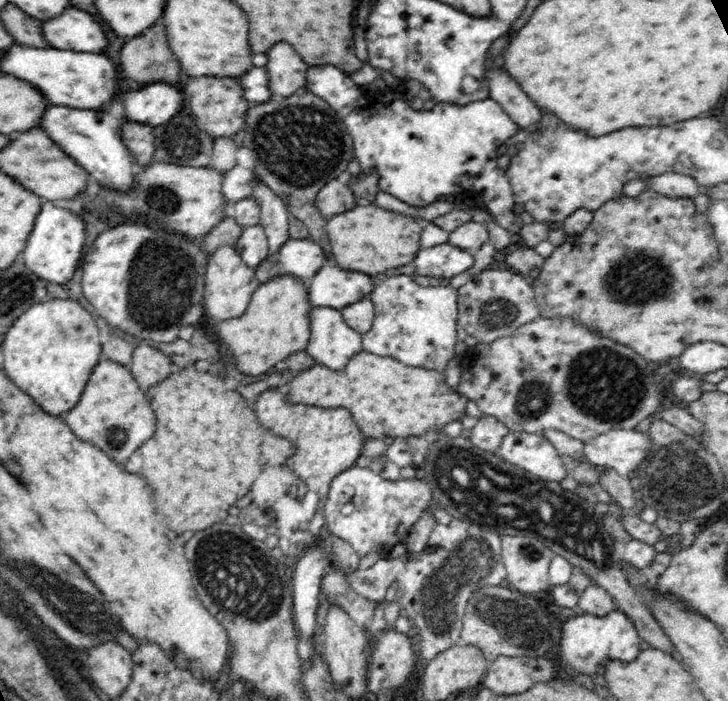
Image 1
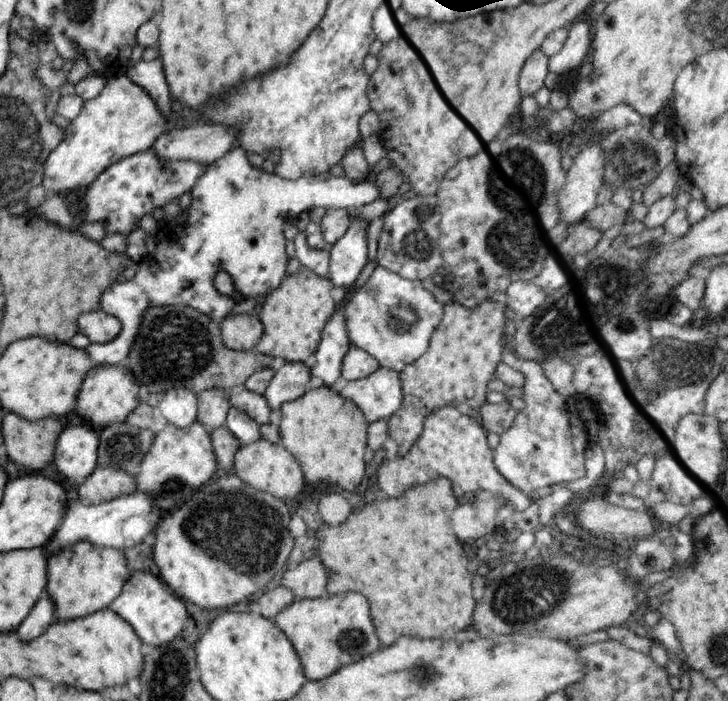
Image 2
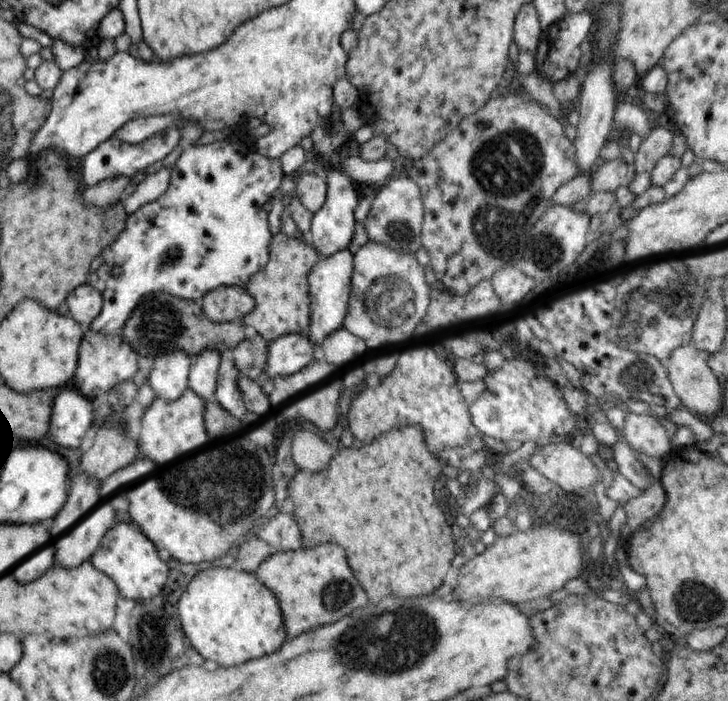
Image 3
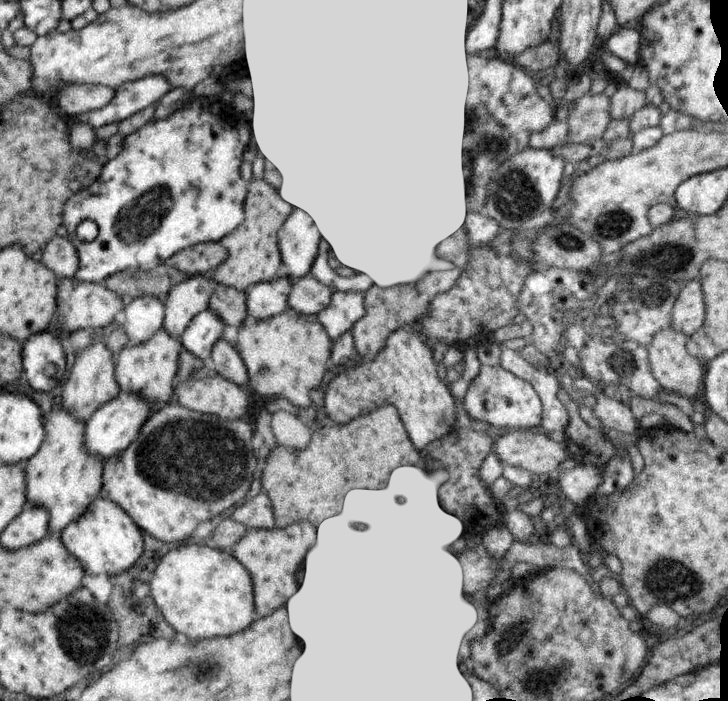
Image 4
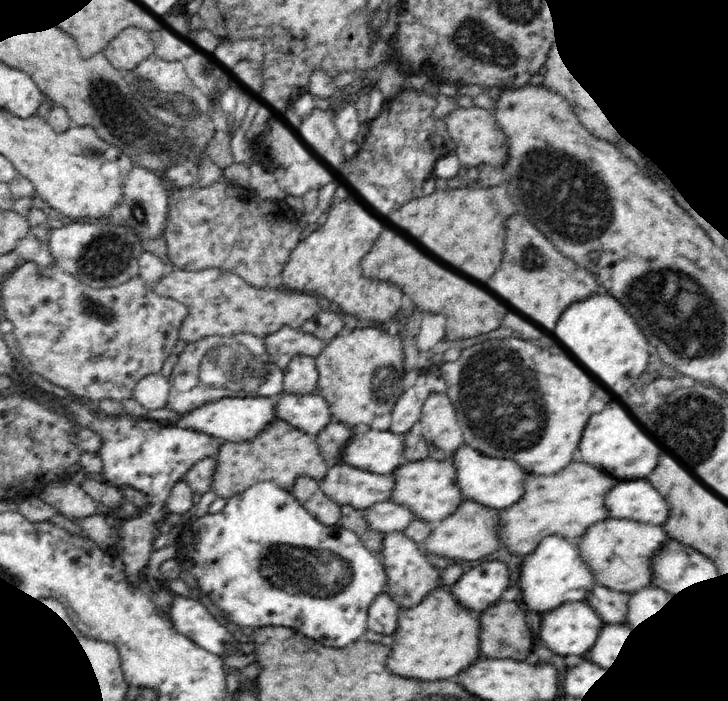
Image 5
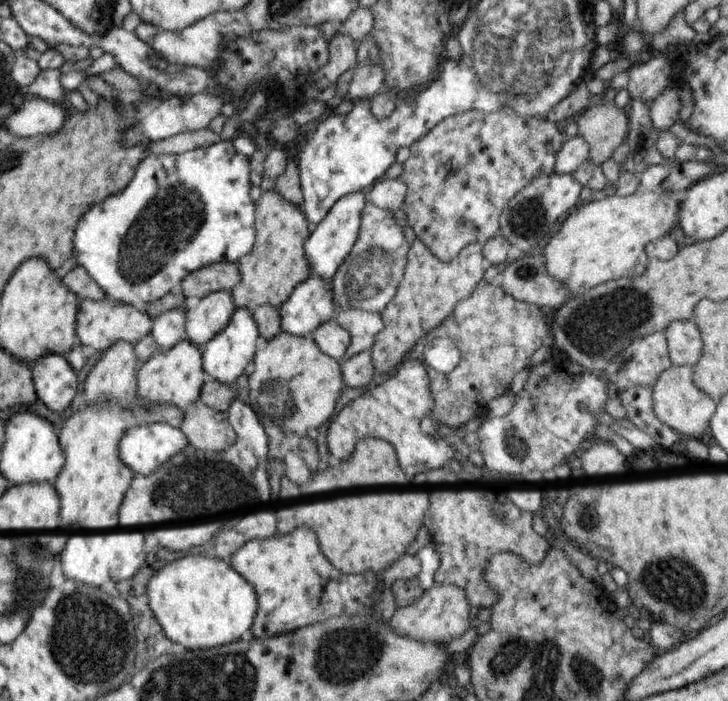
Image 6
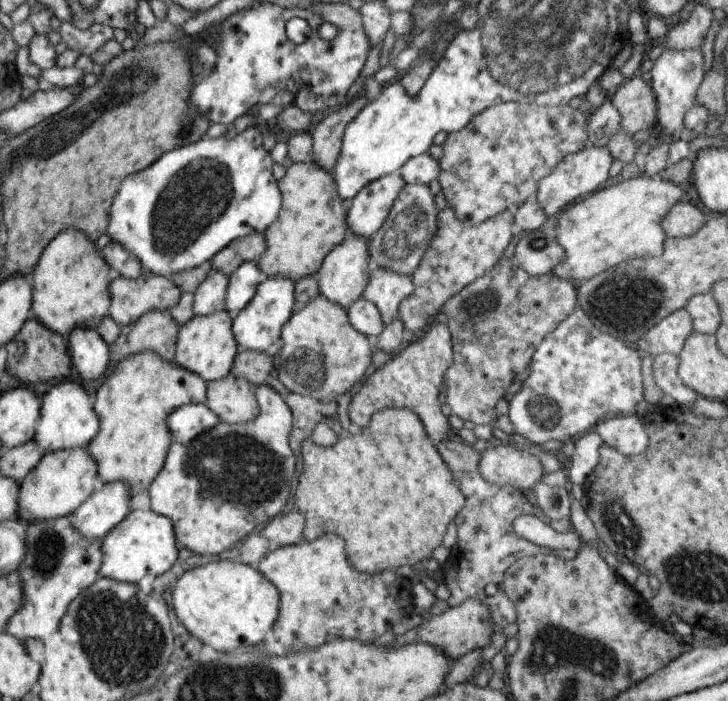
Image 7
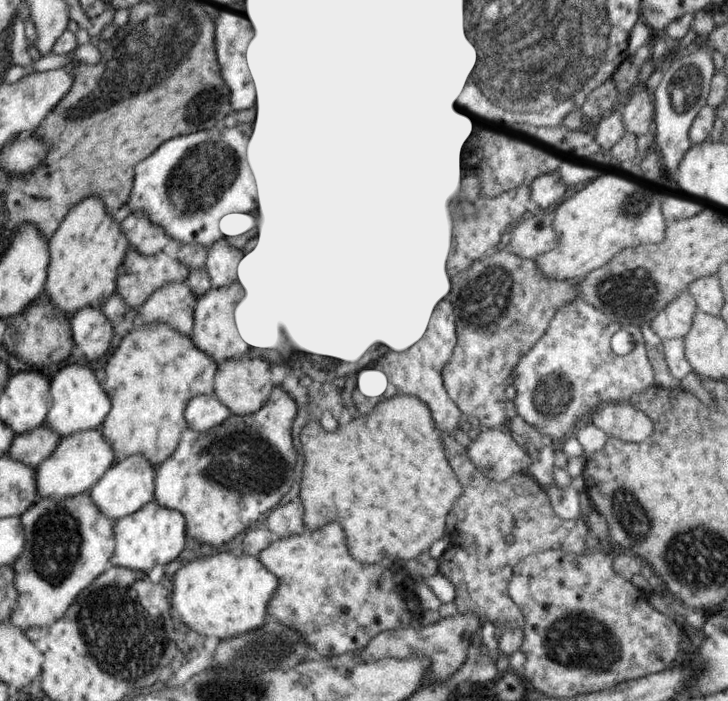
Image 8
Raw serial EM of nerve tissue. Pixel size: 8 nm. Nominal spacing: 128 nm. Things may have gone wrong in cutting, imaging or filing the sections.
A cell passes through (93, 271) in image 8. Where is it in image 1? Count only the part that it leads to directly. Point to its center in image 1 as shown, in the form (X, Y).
(207, 36)

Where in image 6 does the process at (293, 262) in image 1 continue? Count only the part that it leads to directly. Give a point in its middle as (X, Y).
(312, 303)

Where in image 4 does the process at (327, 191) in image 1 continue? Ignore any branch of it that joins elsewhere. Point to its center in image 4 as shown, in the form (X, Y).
(202, 258)

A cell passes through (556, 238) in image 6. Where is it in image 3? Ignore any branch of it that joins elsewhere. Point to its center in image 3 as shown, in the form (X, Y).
(657, 237)

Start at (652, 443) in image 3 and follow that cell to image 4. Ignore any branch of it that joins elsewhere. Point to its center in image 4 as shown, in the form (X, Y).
(614, 414)

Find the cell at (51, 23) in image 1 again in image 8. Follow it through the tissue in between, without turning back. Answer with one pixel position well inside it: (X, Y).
(24, 405)

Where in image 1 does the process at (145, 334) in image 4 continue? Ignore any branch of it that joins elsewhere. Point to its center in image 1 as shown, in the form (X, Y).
(238, 183)

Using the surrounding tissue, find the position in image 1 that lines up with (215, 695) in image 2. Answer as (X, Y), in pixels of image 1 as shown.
(12, 337)

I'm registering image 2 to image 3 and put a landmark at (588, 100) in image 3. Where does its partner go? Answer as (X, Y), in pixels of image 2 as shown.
(597, 129)

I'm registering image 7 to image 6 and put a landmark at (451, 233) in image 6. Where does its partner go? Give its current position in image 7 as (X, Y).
(474, 213)

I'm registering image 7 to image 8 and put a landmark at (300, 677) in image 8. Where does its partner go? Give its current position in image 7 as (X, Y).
(299, 680)

